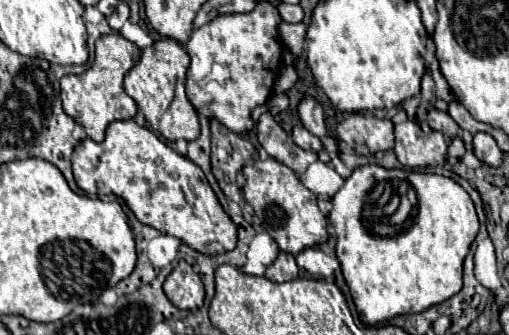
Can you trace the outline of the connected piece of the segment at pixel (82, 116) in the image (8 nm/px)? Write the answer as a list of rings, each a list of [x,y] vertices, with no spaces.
[[[121,33],[101,35],[95,41],[93,65],[81,75],[65,75],[61,79],[61,99],[65,113],[73,117],[77,123],[81,123],[85,133],[93,141],[105,139],[105,129],[111,121],[135,117],[137,105],[123,89],[123,75],[139,61],[139,57],[141,57],[141,49],[129,39],[125,39]]]

